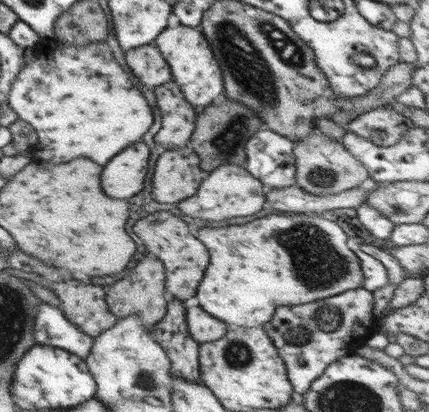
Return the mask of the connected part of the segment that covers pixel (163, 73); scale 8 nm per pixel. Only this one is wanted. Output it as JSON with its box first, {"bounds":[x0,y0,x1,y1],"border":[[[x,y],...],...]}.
{"bounds":[125,43,173,89],"border":[[[154,43],[125,52],[125,61],[145,87],[157,89],[173,79],[170,65]]]}

